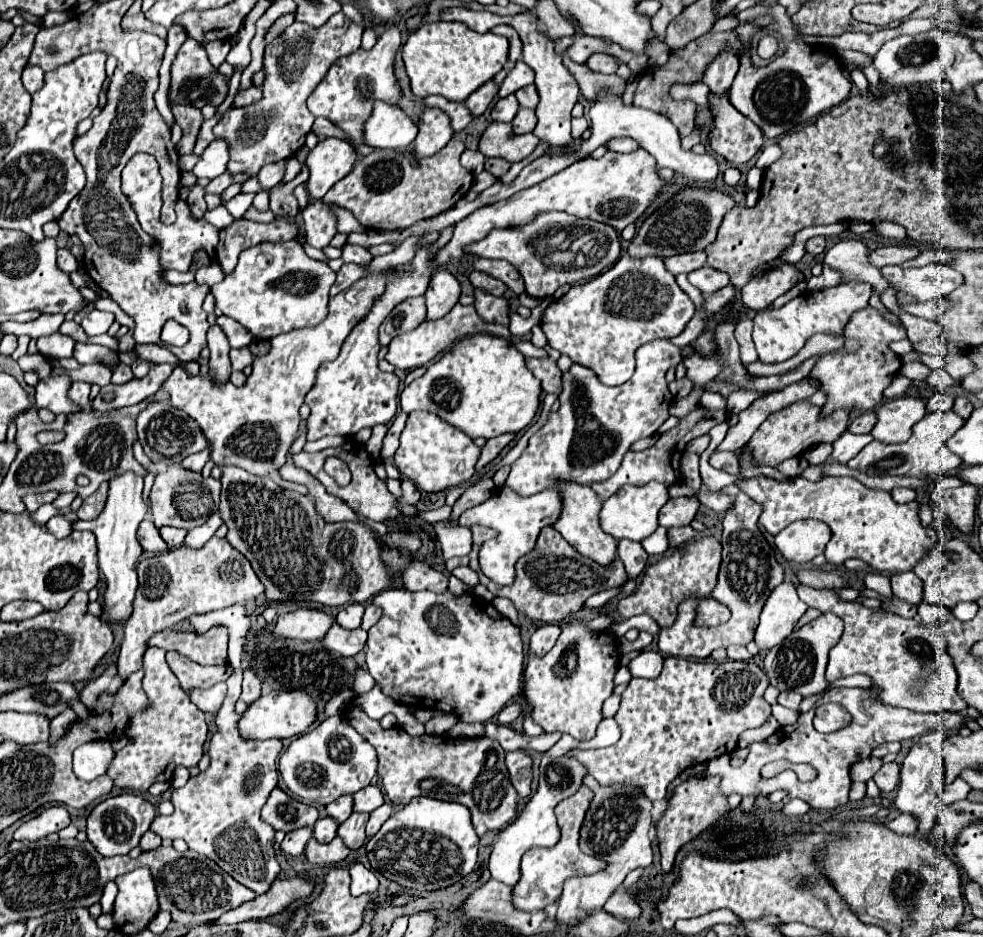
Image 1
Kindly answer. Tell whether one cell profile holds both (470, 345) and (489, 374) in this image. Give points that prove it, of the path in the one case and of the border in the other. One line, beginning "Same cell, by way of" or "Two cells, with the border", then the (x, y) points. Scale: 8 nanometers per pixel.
Same cell, by way of (478, 364)

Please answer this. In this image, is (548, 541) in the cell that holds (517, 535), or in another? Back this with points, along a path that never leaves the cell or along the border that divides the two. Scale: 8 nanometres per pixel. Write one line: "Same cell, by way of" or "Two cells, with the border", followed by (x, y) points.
Two cells, with the border (516, 575), (518, 559), (523, 558), (523, 556), (526, 556), (533, 550), (536, 546), (538, 535), (545, 526), (553, 525)

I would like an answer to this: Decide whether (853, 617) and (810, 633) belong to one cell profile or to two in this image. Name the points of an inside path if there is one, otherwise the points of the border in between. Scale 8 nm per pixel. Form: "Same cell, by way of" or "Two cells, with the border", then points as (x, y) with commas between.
Two cells, with the border (823, 613), (835, 614), (844, 622), (841, 639), (831, 648), (828, 655), (826, 679), (830, 683)

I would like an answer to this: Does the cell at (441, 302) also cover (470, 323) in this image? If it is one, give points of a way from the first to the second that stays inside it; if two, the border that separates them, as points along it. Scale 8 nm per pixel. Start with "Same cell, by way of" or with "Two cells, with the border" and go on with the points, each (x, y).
Two cells, with the border (427, 319), (436, 320), (439, 318), (444, 318), (445, 314), (448, 314), (451, 311), (451, 308), (453, 308), (455, 304), (459, 303)

